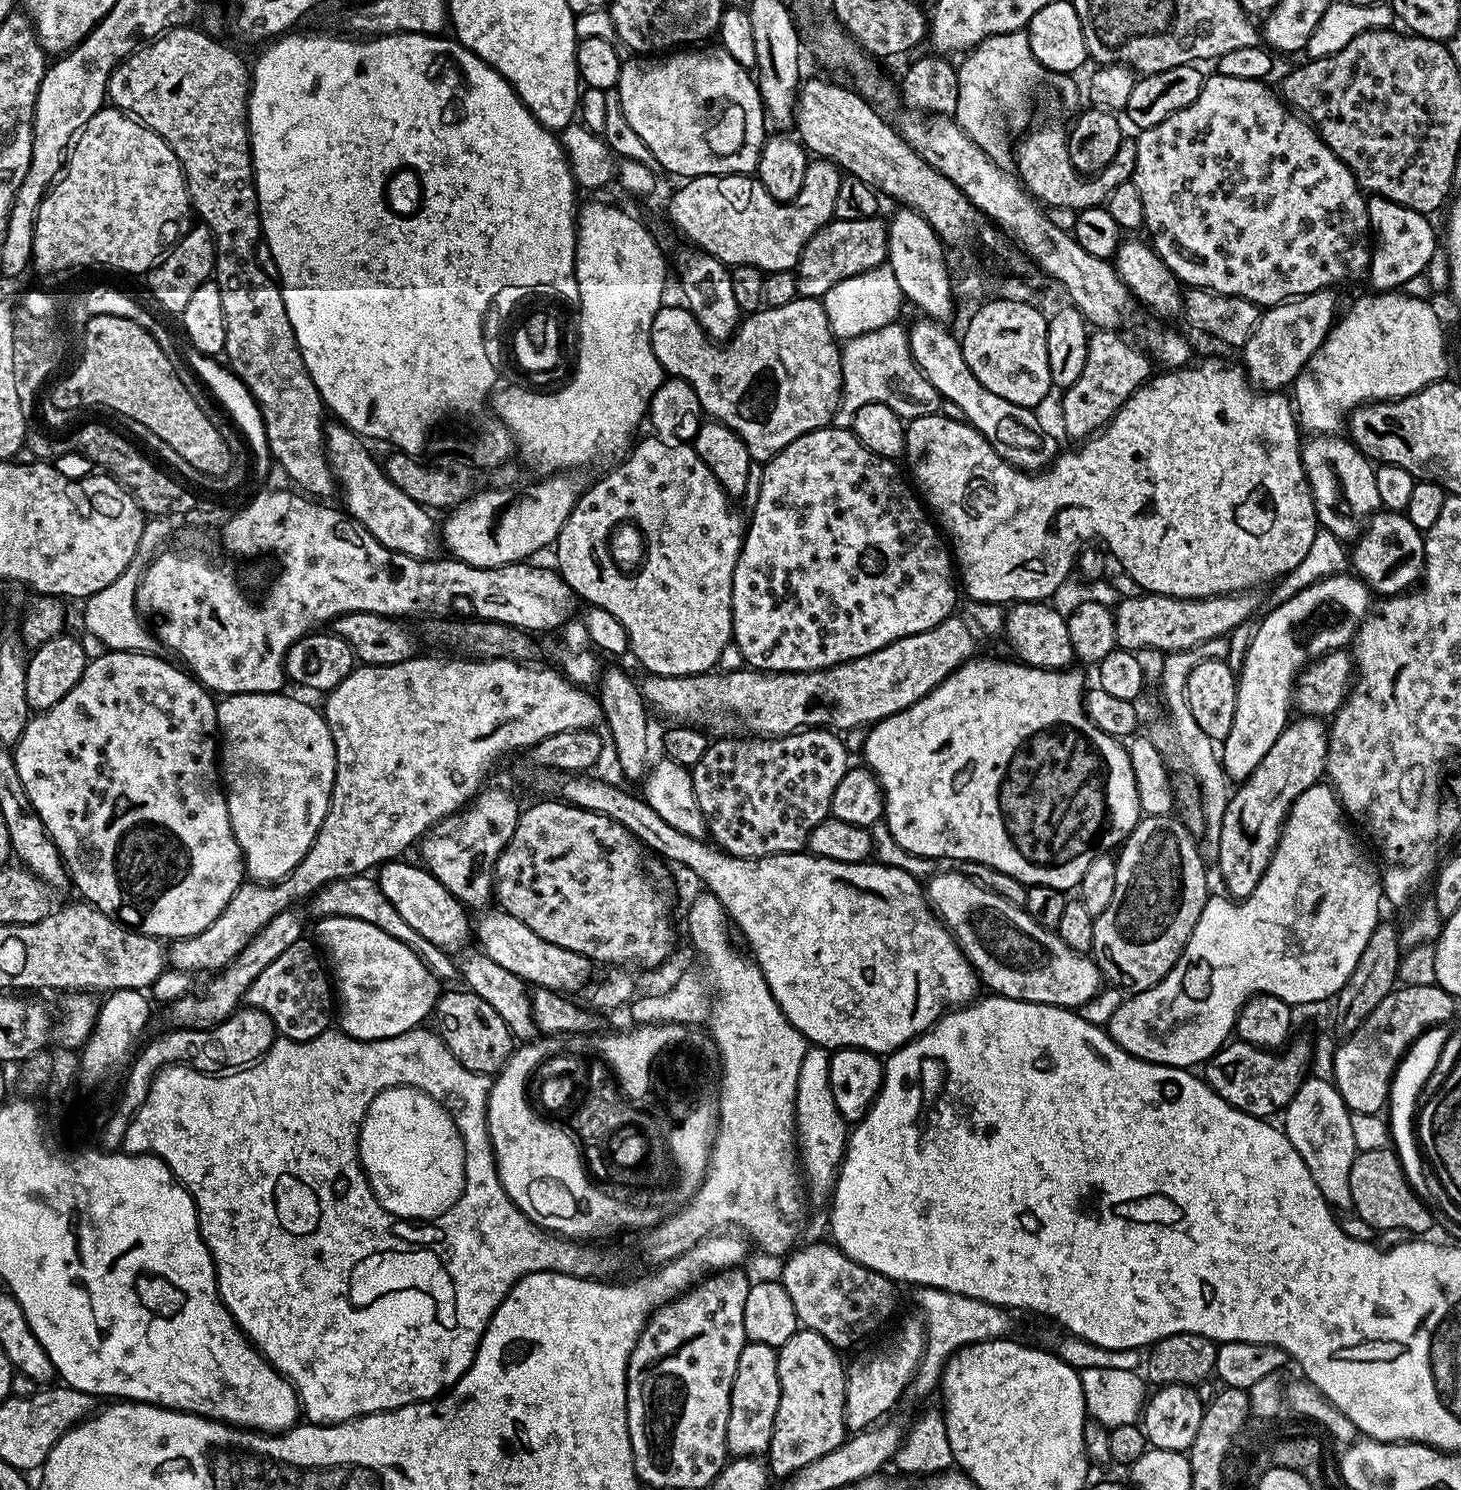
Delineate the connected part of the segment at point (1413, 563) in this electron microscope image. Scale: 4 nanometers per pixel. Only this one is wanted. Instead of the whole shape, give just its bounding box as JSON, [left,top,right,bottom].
[1350,510,1424,598]

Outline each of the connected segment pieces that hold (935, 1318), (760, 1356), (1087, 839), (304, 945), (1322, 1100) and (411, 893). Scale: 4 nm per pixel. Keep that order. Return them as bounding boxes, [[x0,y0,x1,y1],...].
[[907,1287,1009,1396],[726,1342,780,1458],[862,659,1142,890],[247,938,334,1040],[1282,1077,1357,1202],[378,858,470,950]]

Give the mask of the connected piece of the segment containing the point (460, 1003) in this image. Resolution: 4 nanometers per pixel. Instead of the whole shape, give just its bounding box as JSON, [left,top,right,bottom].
[434,990,514,1077]

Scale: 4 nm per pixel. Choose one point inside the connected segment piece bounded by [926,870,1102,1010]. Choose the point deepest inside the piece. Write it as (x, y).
(1014, 956)

